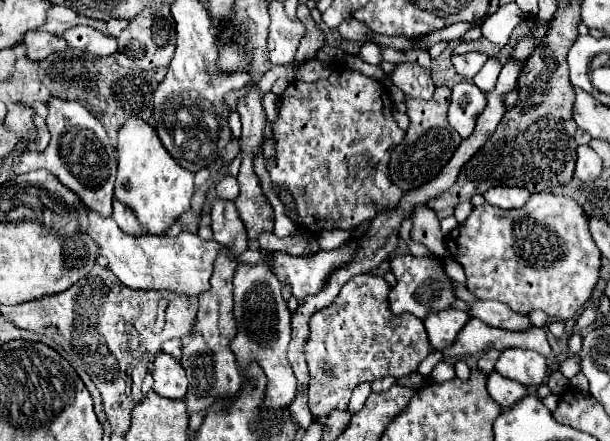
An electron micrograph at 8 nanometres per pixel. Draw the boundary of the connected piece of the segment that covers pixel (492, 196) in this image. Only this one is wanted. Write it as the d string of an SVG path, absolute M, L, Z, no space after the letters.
M493 187L487 193L483 193L487 203L497 205L501 209L519 209L527 203L531 193L527 189L517 189L517 187Z

